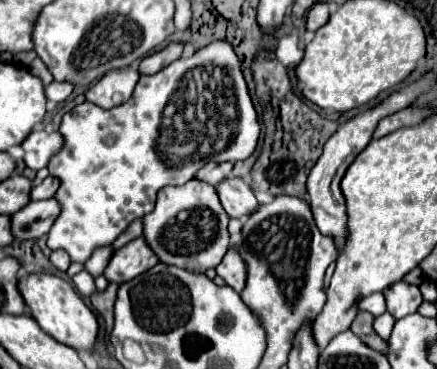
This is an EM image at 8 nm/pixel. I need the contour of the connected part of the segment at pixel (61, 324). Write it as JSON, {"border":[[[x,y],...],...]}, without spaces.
{"border":[[[30,274],[28,278],[20,280],[18,288],[24,296],[26,306],[30,308],[30,314],[36,318],[36,322],[48,336],[78,352],[94,350],[94,344],[98,338],[98,318],[66,280],[54,274]]]}

